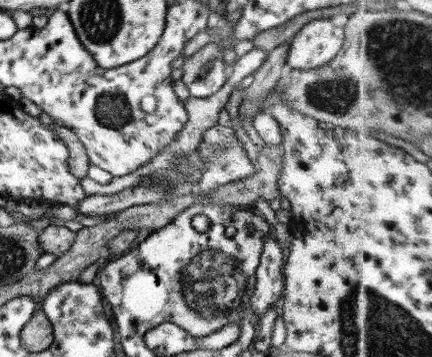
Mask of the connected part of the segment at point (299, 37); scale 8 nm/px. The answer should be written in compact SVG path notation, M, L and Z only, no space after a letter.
M310 20L293 34L285 57L286 69L314 69L332 59L342 47L342 21Z

